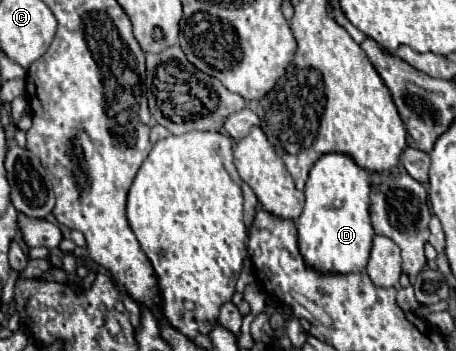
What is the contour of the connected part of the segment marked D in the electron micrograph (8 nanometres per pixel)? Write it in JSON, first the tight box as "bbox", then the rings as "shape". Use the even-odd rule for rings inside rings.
{"bbox":[297,154,373,272],"shape":[[[323,154],[311,168],[305,186],[305,208],[297,218],[299,248],[309,266],[321,272],[363,272],[369,260],[373,226],[369,218],[369,172],[355,164],[347,154]]]}

